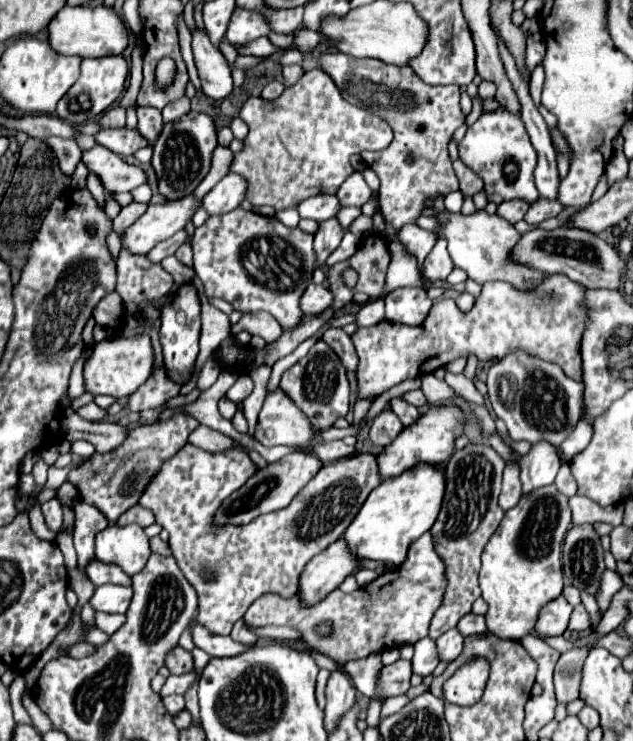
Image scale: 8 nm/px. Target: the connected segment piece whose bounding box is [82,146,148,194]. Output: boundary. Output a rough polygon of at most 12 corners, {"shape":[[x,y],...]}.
{"shape":[[108,148],[82,154],[112,194],[146,184],[140,166],[124,162]]}

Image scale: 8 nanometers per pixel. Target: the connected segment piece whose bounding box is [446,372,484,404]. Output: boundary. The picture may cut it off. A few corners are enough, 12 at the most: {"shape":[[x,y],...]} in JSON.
{"shape":[[446,372],[448,382],[466,400],[484,404],[474,382],[464,374]]}

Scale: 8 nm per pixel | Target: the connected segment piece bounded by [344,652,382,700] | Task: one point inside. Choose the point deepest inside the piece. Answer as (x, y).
(364, 672)

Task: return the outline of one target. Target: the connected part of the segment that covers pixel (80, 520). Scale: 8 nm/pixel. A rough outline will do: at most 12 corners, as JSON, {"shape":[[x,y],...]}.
{"shape":[[74,504],[78,568],[94,556],[94,536],[108,526],[98,508]]}

